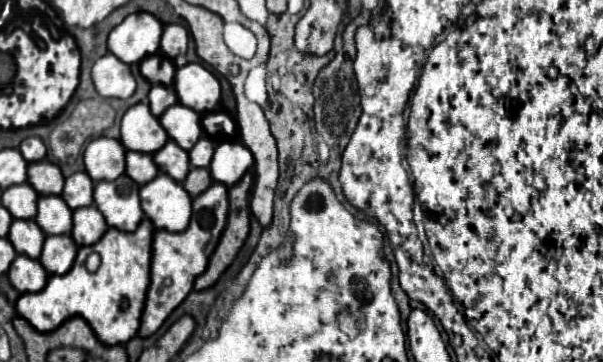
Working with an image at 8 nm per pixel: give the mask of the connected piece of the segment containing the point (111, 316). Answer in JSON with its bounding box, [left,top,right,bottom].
[16,218,154,346]

